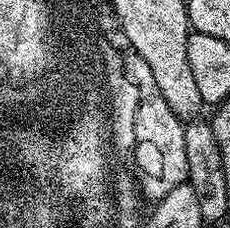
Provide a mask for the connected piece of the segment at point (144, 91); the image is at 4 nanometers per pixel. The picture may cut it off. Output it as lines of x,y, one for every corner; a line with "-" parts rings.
136,55
134,60
130,61
130,68
133,79
139,86
133,163
139,174
137,182
142,194
148,200
151,198
151,201
158,201
173,193
177,185
187,182
185,123
177,117
177,113
173,113
173,109
169,109
165,97
161,97
161,89
157,89
157,81
153,78
149,64
141,56

